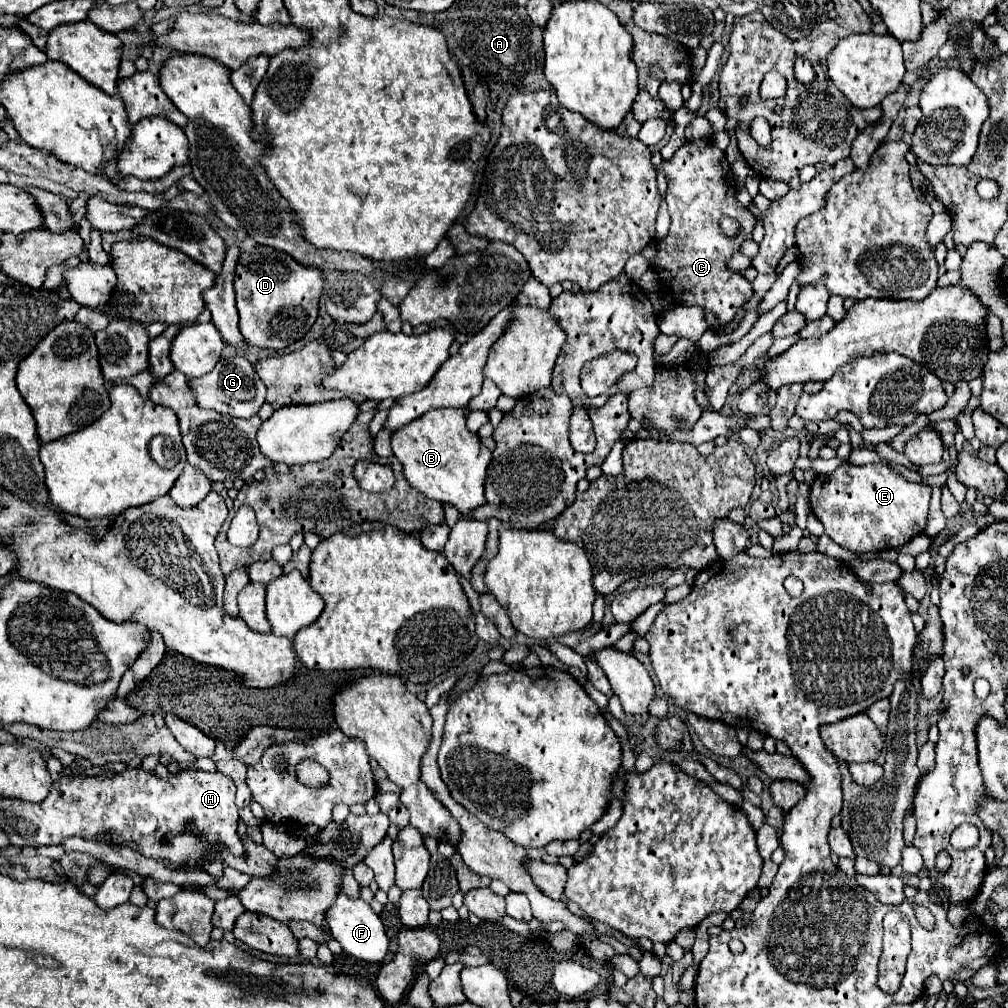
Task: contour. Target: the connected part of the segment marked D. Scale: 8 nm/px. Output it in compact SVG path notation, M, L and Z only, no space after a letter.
M255 246L251 252L241 252L235 266L235 292L239 310L239 330L249 346L281 350L303 338L317 320L317 304L323 290L323 272L317 268L305 268L285 252L267 246Z

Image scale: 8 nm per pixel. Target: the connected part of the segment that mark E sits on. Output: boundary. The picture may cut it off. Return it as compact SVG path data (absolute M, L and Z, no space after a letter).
M843 462L831 474L819 474L811 484L811 510L823 522L825 534L859 554L901 548L927 526L931 486L909 482L885 464L855 466Z

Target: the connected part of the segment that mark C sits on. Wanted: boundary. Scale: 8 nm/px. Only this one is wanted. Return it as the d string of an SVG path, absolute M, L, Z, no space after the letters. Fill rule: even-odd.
M699 138L697 142L683 144L673 154L673 158L663 160L657 166L657 172L665 174L669 180L665 202L669 204L671 228L667 236L657 242L655 260L651 266L651 270L659 278L659 290L649 292L647 296L653 306L665 310L661 302L661 290L667 290L673 298L671 304L697 304L713 312L717 324L723 326L733 320L737 308L749 302L753 294L751 282L747 282L743 274L735 276L727 272L727 260L733 252L739 250L743 240L751 238L755 220L751 212L737 202L737 188L731 164L727 162L725 152L715 146L713 138ZM723 216L739 222L741 232L735 238L727 236L721 230L719 220Z

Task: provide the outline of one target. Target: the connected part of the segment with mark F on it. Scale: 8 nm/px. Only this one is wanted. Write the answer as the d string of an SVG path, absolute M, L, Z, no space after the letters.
M343 892L339 894L337 902L327 910L327 926L333 934L333 938L343 946L343 950L347 954L351 954L357 960L365 960L365 962L381 962L387 954L389 948L389 940L385 934L385 926L379 920L379 916L371 910L371 906L367 902L359 900L349 900Z

